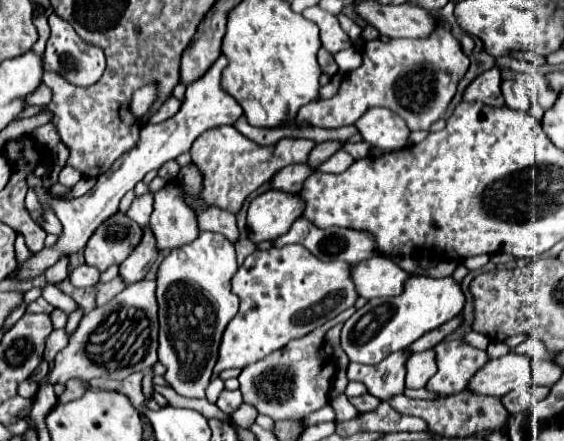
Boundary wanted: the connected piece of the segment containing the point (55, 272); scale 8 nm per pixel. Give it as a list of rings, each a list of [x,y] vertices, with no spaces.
[[[61,258],[55,266],[51,266],[47,272],[45,272],[45,280],[47,284],[59,284],[67,278],[67,264],[69,260],[67,258]]]

